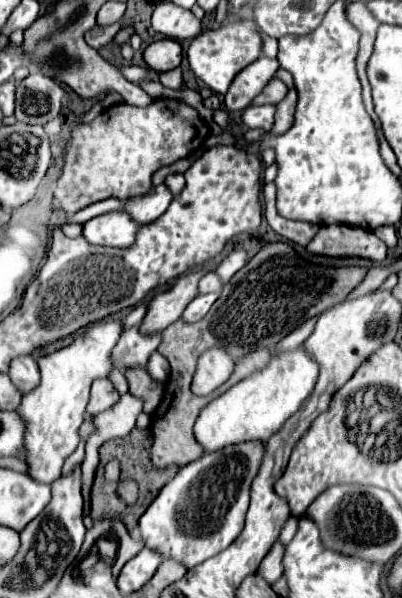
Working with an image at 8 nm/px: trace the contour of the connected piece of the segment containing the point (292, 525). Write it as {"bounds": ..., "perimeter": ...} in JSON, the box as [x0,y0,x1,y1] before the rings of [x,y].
{"bounds":[277,517,297,543],"perimeter":[[[289,517],[289,521],[283,525],[283,529],[281,529],[277,541],[279,541],[279,543],[289,543],[289,539],[293,539],[295,531],[297,531],[297,519]]]}

